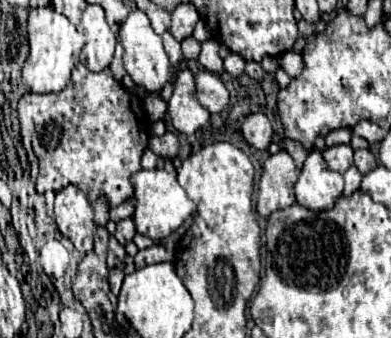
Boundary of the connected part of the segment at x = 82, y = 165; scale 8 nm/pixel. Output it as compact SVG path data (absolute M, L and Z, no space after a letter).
M77 63L63 91L47 93L47 95L27 93L21 97L17 113L21 121L21 131L27 131L21 133L23 145L27 149L29 143L39 159L37 193L45 193L45 191L57 193L67 185L75 185L85 193L91 205L99 197L105 197L109 207L117 207L125 199L133 197L133 185L129 183L129 177L141 169L141 155L149 143L149 127L139 97L125 91L123 85L113 79L109 69L93 73L83 63Z

